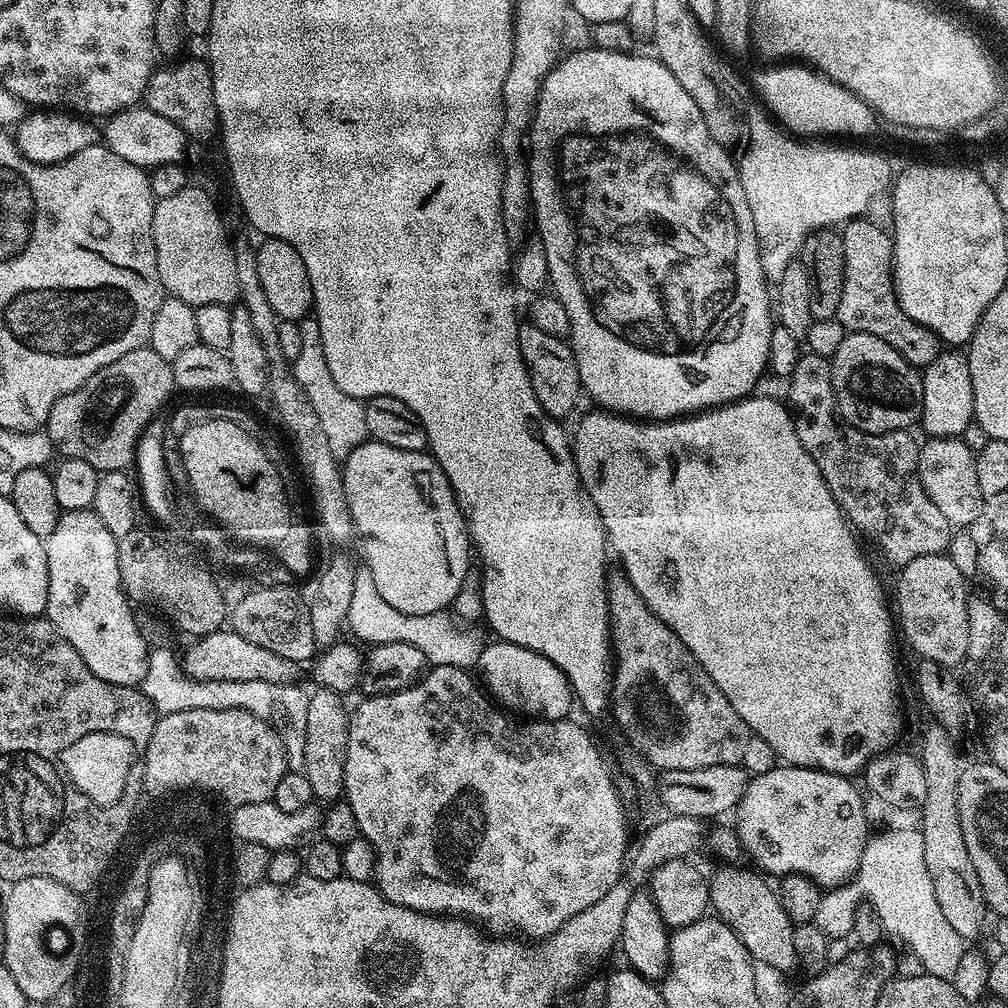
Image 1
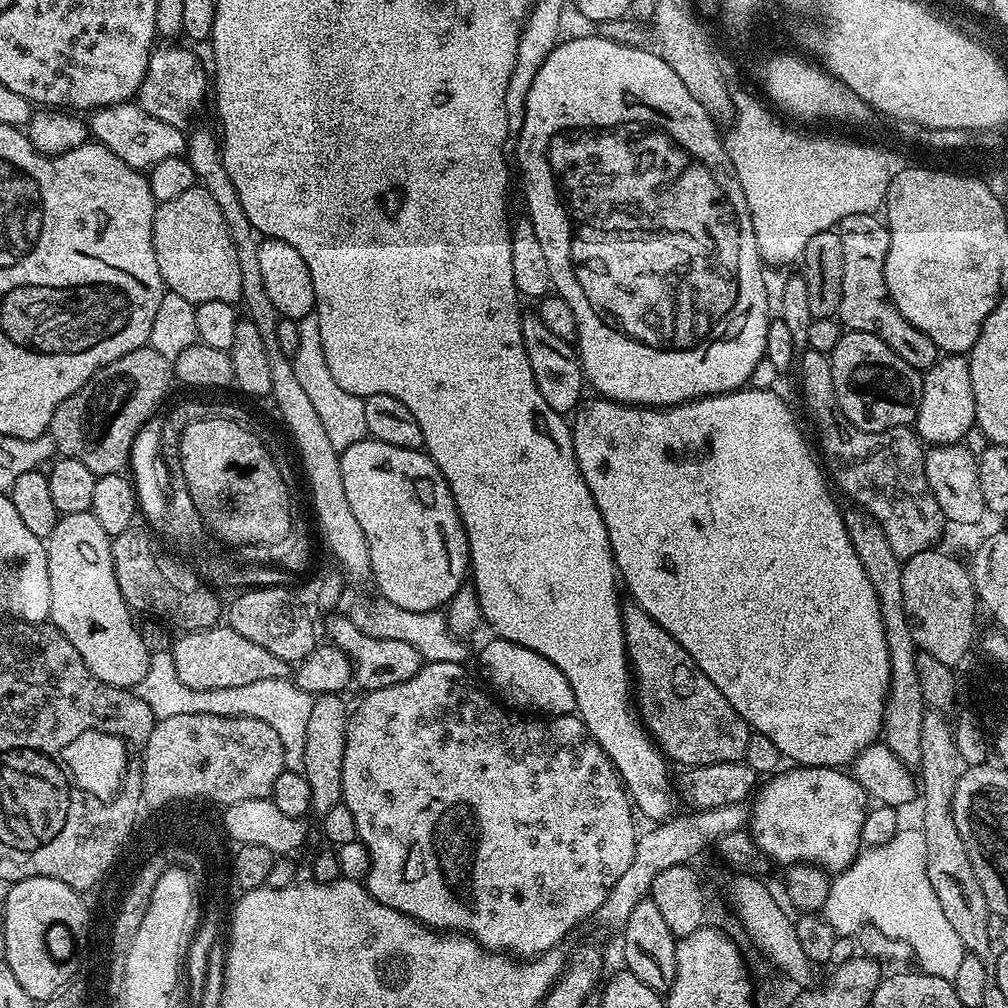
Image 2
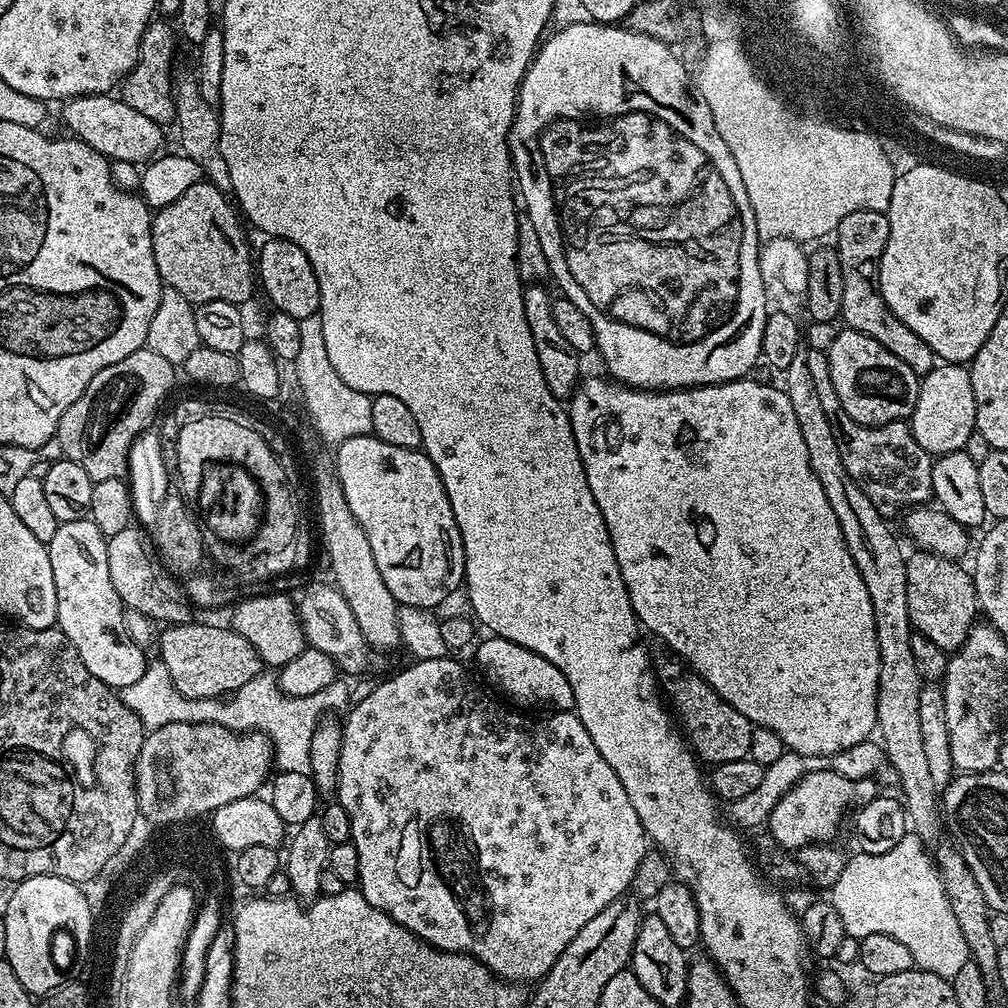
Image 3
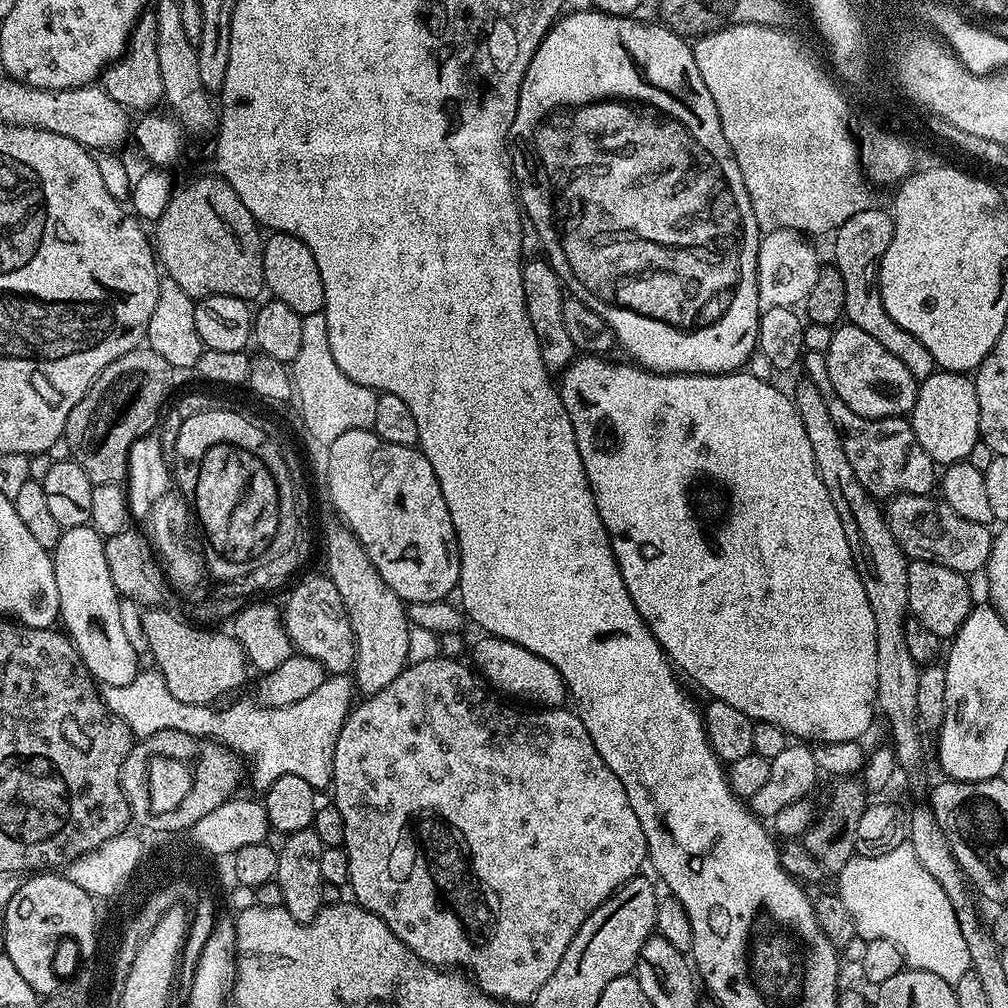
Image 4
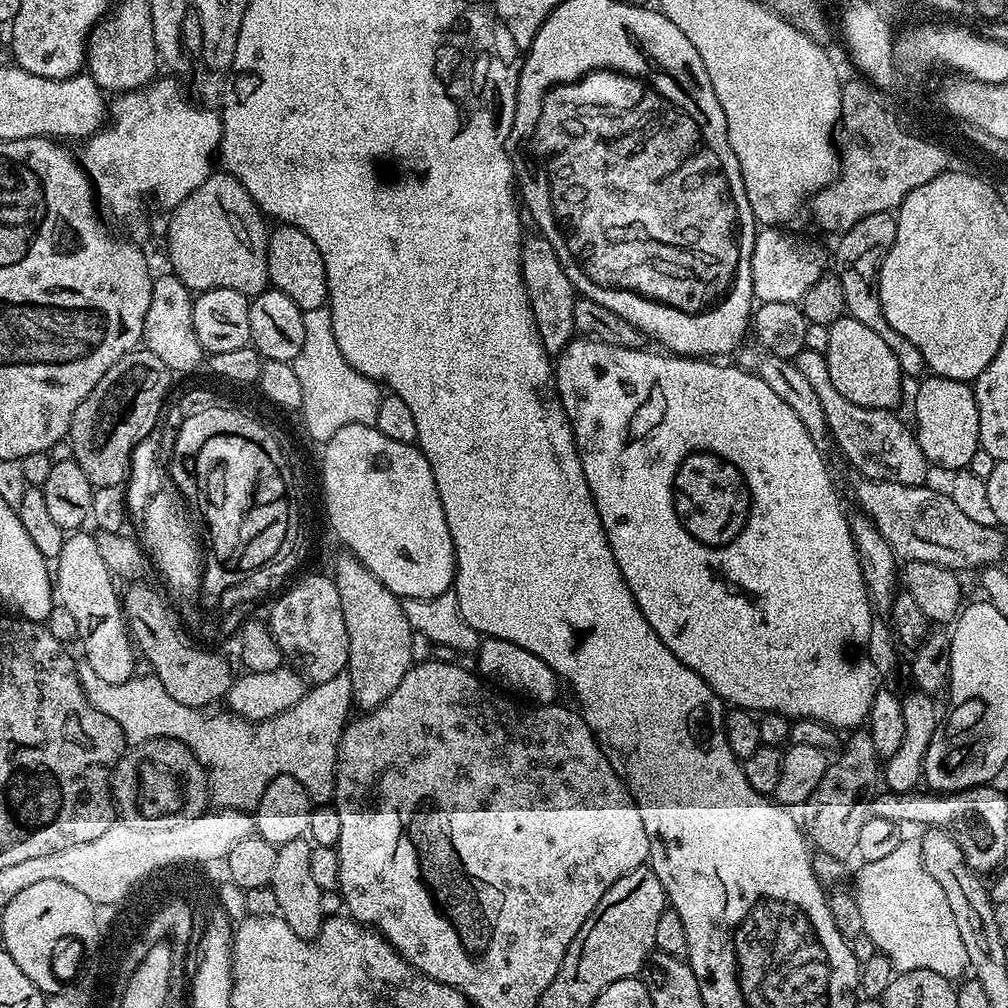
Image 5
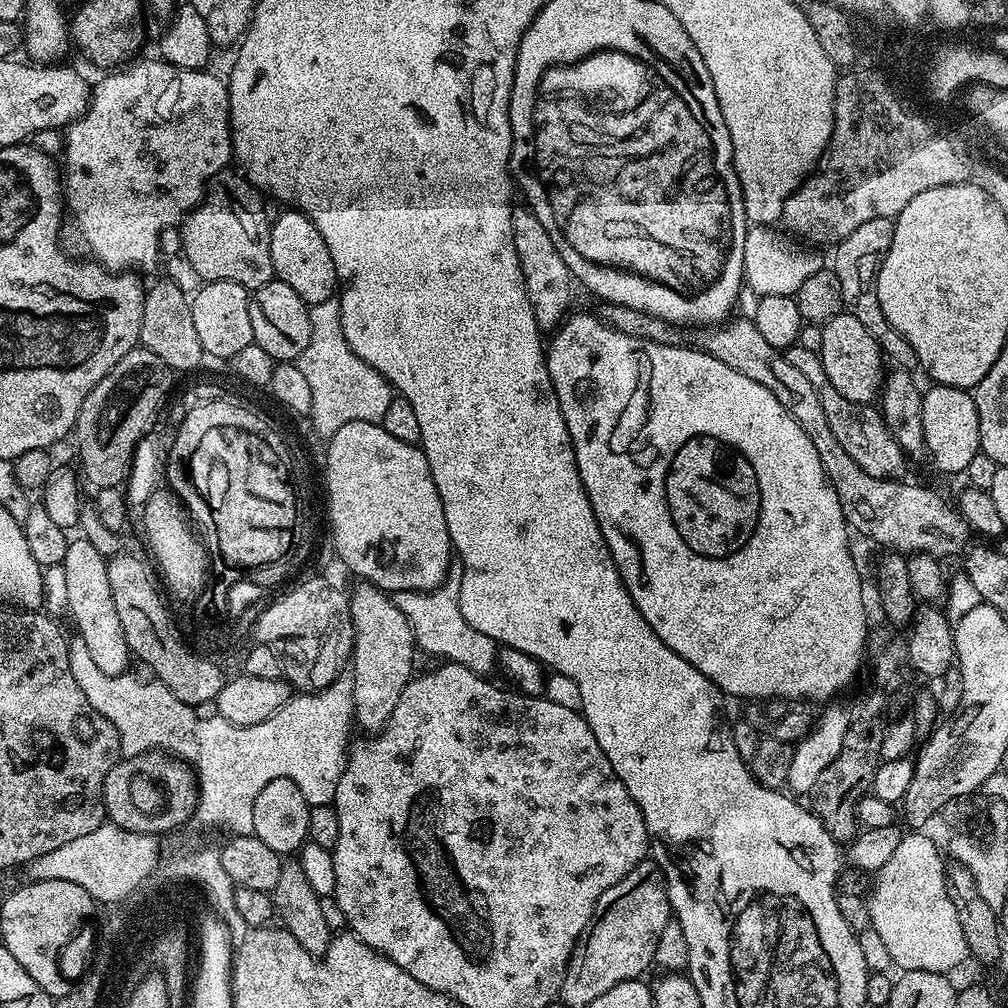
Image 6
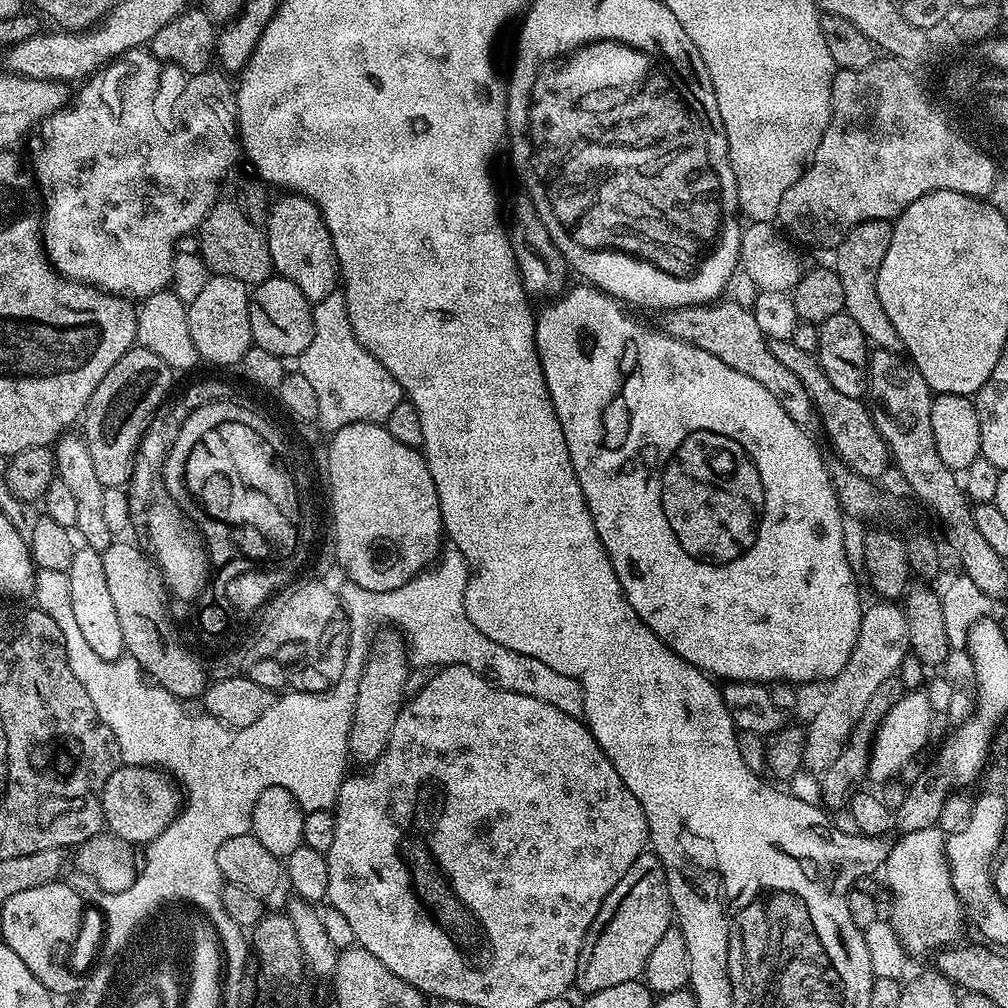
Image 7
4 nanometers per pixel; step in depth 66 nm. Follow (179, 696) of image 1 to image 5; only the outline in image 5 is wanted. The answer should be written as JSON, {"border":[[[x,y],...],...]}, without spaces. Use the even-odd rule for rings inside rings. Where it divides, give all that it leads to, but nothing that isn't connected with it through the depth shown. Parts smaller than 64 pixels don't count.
{"border":[[[86,662],[79,665],[78,671],[86,698],[122,726],[129,745],[147,740],[177,740],[185,744],[205,770],[213,805],[251,813],[262,798],[262,790],[276,776],[298,778],[320,806],[327,805],[336,795],[336,755],[344,725],[350,720],[348,711],[354,708],[346,674],[309,687],[297,704],[273,720],[249,722],[231,714],[204,716],[208,714],[199,708],[182,706],[182,702],[174,702],[166,694],[166,686],[151,674],[136,674],[121,684],[111,684],[98,678]]]}

